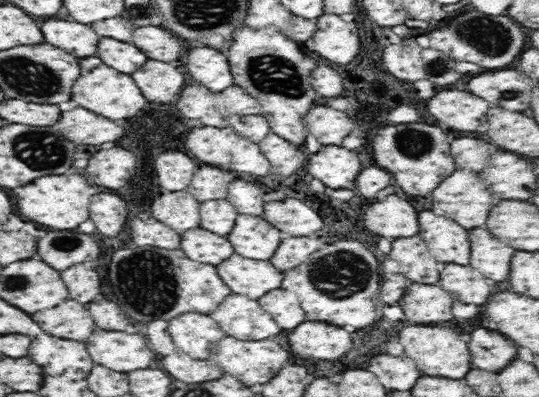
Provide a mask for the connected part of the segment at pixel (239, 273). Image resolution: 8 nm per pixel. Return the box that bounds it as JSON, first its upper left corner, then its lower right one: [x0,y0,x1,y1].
[216,253,283,300]

